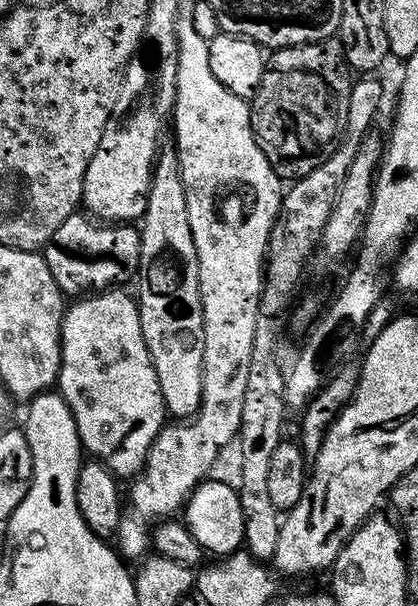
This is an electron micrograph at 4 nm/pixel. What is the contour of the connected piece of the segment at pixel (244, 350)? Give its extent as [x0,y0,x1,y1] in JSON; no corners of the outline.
[114,20,285,560]

